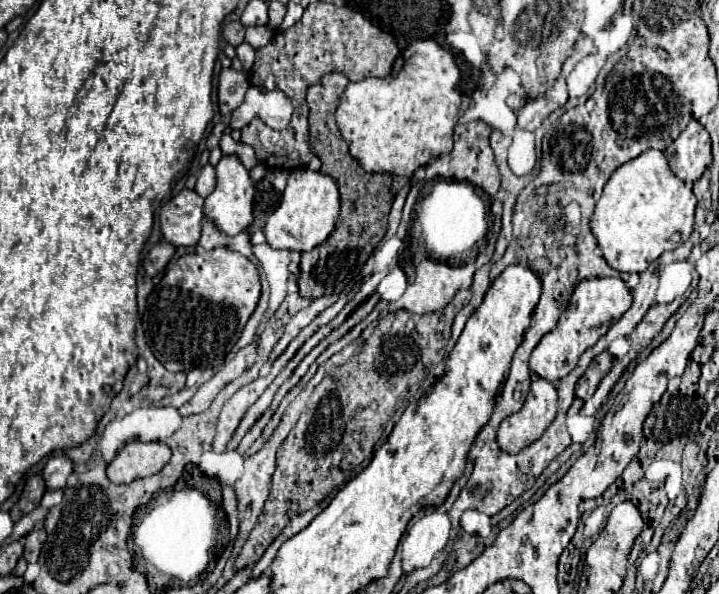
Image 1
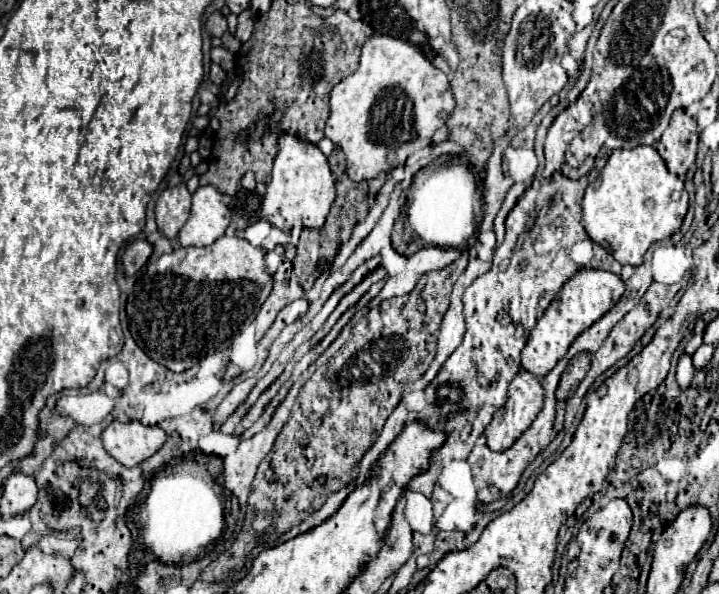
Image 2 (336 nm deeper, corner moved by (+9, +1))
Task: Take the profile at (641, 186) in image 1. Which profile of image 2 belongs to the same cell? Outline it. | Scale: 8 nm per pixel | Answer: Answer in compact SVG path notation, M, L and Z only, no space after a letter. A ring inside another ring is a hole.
M636 146L630 150L614 150L598 174L594 186L586 188L582 200L582 226L586 228L588 236L600 244L606 252L610 252L622 266L640 266L644 260L644 252L652 242L670 238L680 226L688 210L688 200L684 200L686 192L680 190L680 182L676 176L664 168L664 160L652 146Z

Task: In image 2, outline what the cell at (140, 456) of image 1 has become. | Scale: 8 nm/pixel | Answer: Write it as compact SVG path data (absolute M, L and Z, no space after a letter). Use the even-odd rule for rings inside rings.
M114 420L104 432L102 432L102 442L106 452L116 458L120 464L124 464L126 468L138 466L142 464L146 458L150 458L152 454L156 454L160 450L160 446L166 442L166 432L160 426L144 426L142 422L126 422L122 424L120 420Z

